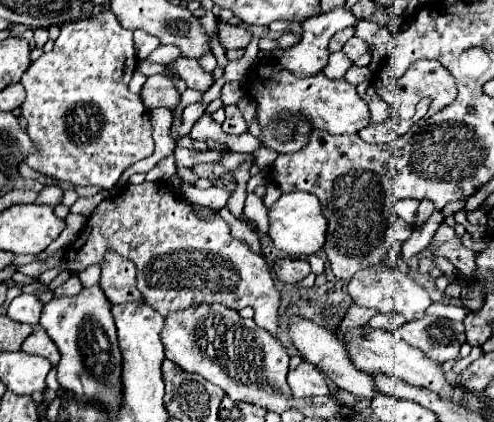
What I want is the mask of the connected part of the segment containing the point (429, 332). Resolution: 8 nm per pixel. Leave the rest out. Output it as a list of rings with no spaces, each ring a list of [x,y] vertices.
[[[428,314],[422,316],[422,318],[416,318],[412,322],[402,324],[396,330],[396,334],[400,336],[402,342],[422,350],[430,360],[434,360],[438,364],[444,364],[446,360],[456,360],[460,346],[466,342],[466,334],[464,334],[464,324],[462,322],[454,322],[454,320],[438,318],[438,316],[428,316]]]

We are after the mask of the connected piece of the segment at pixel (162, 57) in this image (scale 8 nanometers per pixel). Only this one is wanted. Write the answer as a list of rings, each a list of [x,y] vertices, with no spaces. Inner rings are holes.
[[[158,46],[158,48],[148,56],[148,60],[158,62],[158,64],[168,64],[168,62],[174,62],[174,60],[178,60],[178,58],[184,58],[184,54],[182,54],[178,48],[174,48],[174,46]]]

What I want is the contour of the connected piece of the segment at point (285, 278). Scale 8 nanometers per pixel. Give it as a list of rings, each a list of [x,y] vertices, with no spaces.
[[[280,258],[274,262],[276,278],[286,284],[298,284],[310,274],[310,264],[302,258]]]

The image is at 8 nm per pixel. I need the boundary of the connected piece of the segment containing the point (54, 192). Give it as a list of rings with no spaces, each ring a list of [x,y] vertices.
[[[48,186],[48,188],[44,188],[44,190],[38,194],[36,204],[56,206],[56,204],[60,204],[60,202],[62,202],[62,196],[64,196],[64,192],[62,192],[62,188],[60,188],[60,186]]]

